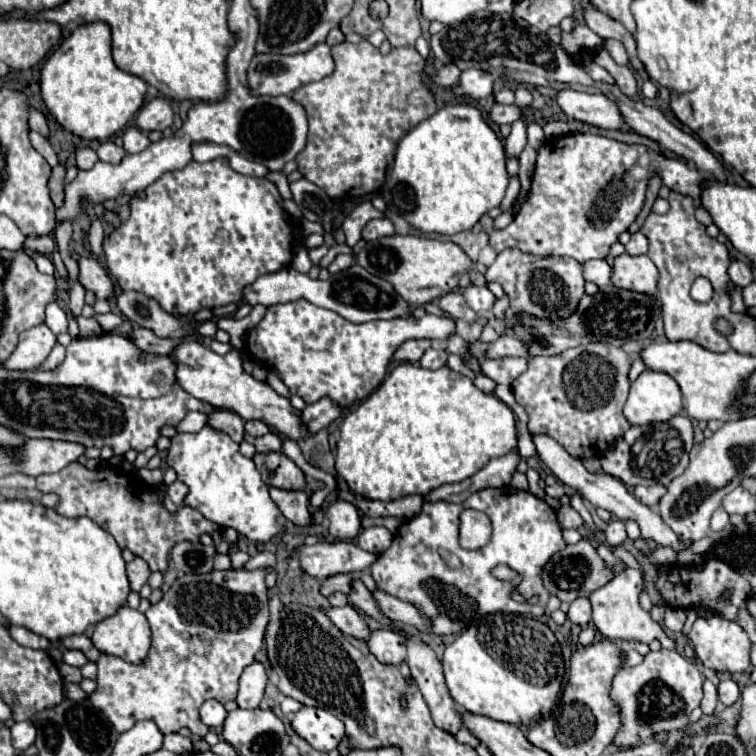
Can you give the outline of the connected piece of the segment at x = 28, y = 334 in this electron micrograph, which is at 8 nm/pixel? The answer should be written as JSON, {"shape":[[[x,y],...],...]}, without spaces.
{"shape":[[[45,324],[33,326],[19,336],[19,346],[7,358],[5,368],[7,370],[31,370],[49,356],[55,344],[57,344],[57,336]]]}

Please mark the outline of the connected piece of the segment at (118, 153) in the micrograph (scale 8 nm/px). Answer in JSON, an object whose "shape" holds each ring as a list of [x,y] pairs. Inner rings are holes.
{"shape":[[[101,142],[101,146],[97,148],[97,154],[99,154],[101,160],[111,162],[111,164],[119,164],[119,160],[125,156],[123,148],[115,146],[113,142]]]}

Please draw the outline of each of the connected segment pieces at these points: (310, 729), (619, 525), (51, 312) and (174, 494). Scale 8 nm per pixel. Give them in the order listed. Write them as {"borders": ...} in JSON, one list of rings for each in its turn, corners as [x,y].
{"borders":[[[[303,706],[291,720],[291,726],[303,740],[307,740],[319,752],[329,752],[337,748],[337,744],[345,736],[343,722],[321,708]]],[[[611,520],[605,528],[605,542],[609,546],[619,546],[627,540],[627,534],[625,534],[625,524],[621,520]]],[[[51,302],[51,304],[47,306],[45,324],[47,324],[55,334],[67,332],[67,316],[65,316],[65,312],[57,306],[57,302]]],[[[175,480],[171,486],[169,486],[169,498],[179,506],[179,504],[183,504],[183,500],[185,500],[185,496],[187,496],[187,486],[183,484],[183,482],[179,482],[179,480]]]]}

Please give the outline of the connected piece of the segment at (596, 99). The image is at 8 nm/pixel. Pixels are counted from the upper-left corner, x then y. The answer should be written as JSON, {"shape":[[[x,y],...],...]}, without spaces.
{"shape":[[[561,90],[557,104],[569,118],[587,122],[605,130],[621,130],[625,126],[619,106],[605,94],[585,94],[575,90]]]}

